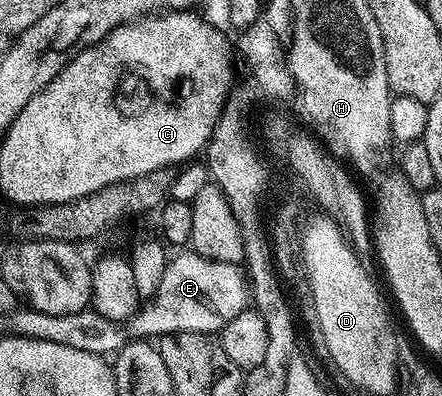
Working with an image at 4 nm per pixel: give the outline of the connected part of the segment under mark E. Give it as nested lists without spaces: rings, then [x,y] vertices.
[[[192,249],[182,250],[165,264],[163,281],[145,306],[129,321],[127,330],[137,341],[149,341],[154,337],[194,331],[195,333],[220,333],[227,321],[239,317],[250,306],[251,292],[247,275],[236,263],[211,261]]]

